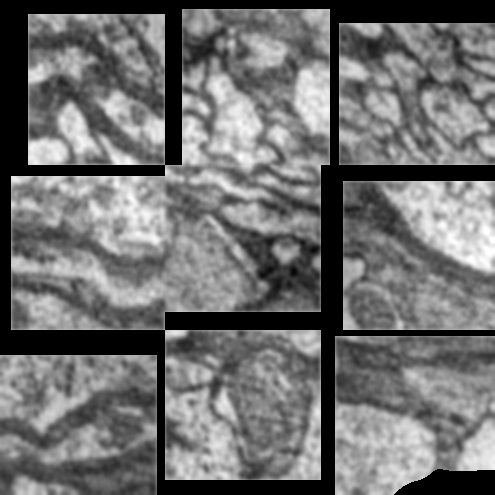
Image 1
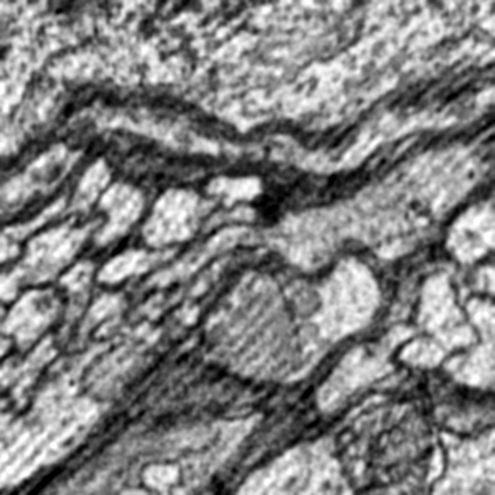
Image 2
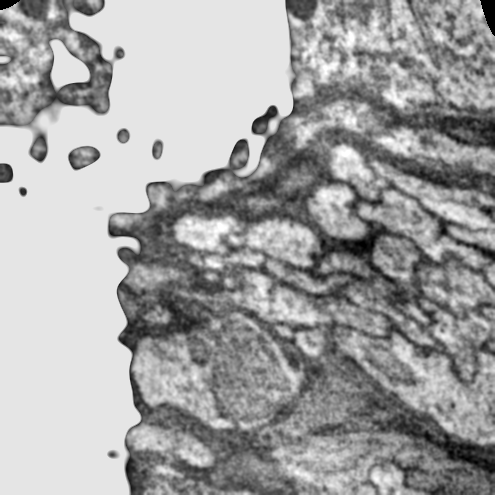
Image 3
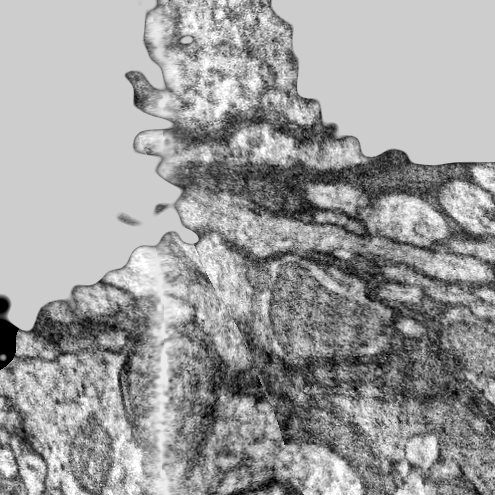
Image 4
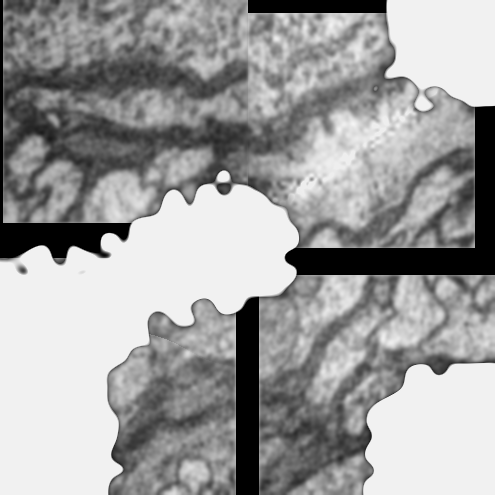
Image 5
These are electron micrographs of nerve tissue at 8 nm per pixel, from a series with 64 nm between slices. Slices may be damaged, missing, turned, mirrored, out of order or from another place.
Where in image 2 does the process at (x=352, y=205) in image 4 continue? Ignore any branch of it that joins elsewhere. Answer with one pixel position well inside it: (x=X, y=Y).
(x=245, y=189)

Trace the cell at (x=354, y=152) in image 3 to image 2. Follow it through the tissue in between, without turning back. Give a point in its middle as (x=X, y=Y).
(x=97, y=176)

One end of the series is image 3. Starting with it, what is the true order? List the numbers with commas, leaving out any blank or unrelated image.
3, 1, 2, 5, 4

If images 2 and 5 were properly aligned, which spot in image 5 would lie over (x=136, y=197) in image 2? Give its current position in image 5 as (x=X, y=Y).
(x=87, y=168)

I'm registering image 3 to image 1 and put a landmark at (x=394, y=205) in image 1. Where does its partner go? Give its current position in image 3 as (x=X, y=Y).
(x=420, y=409)

